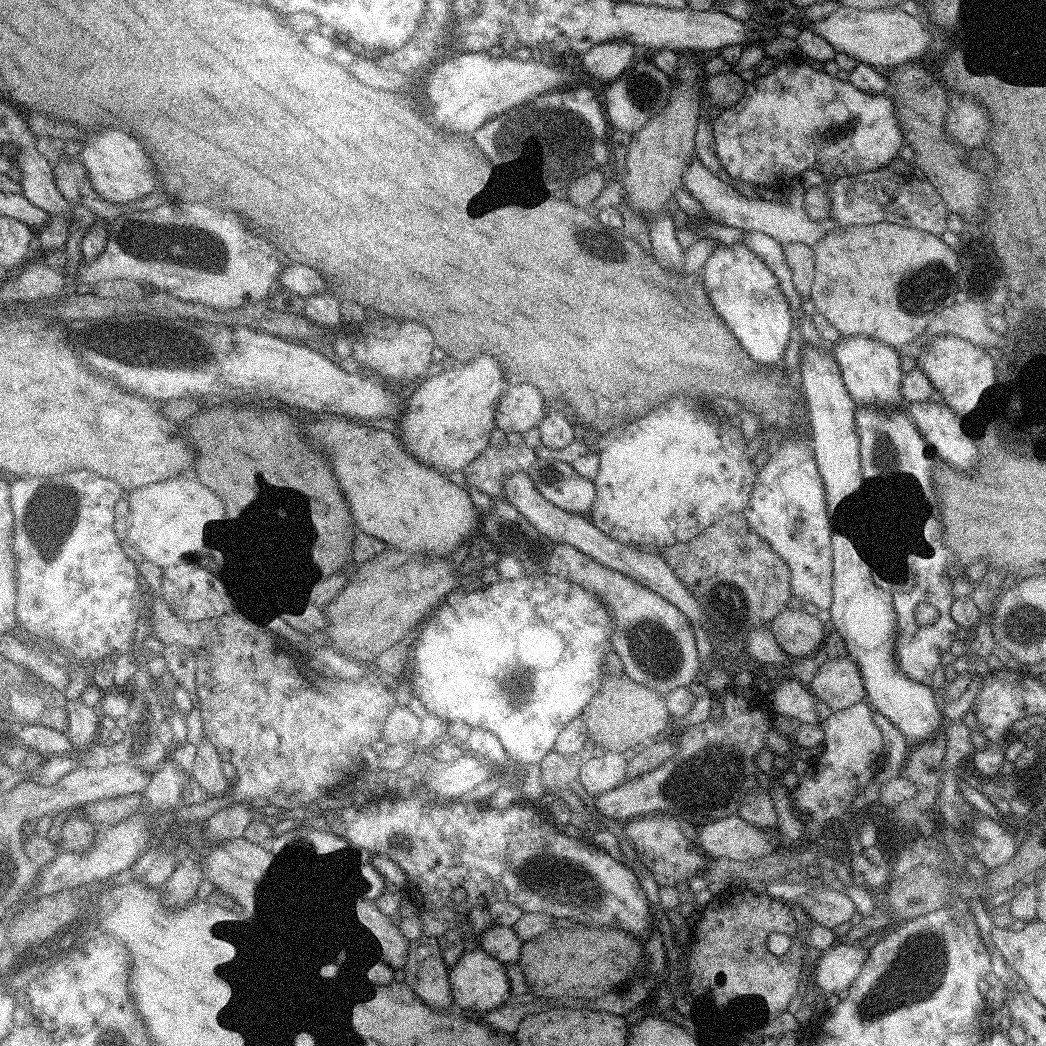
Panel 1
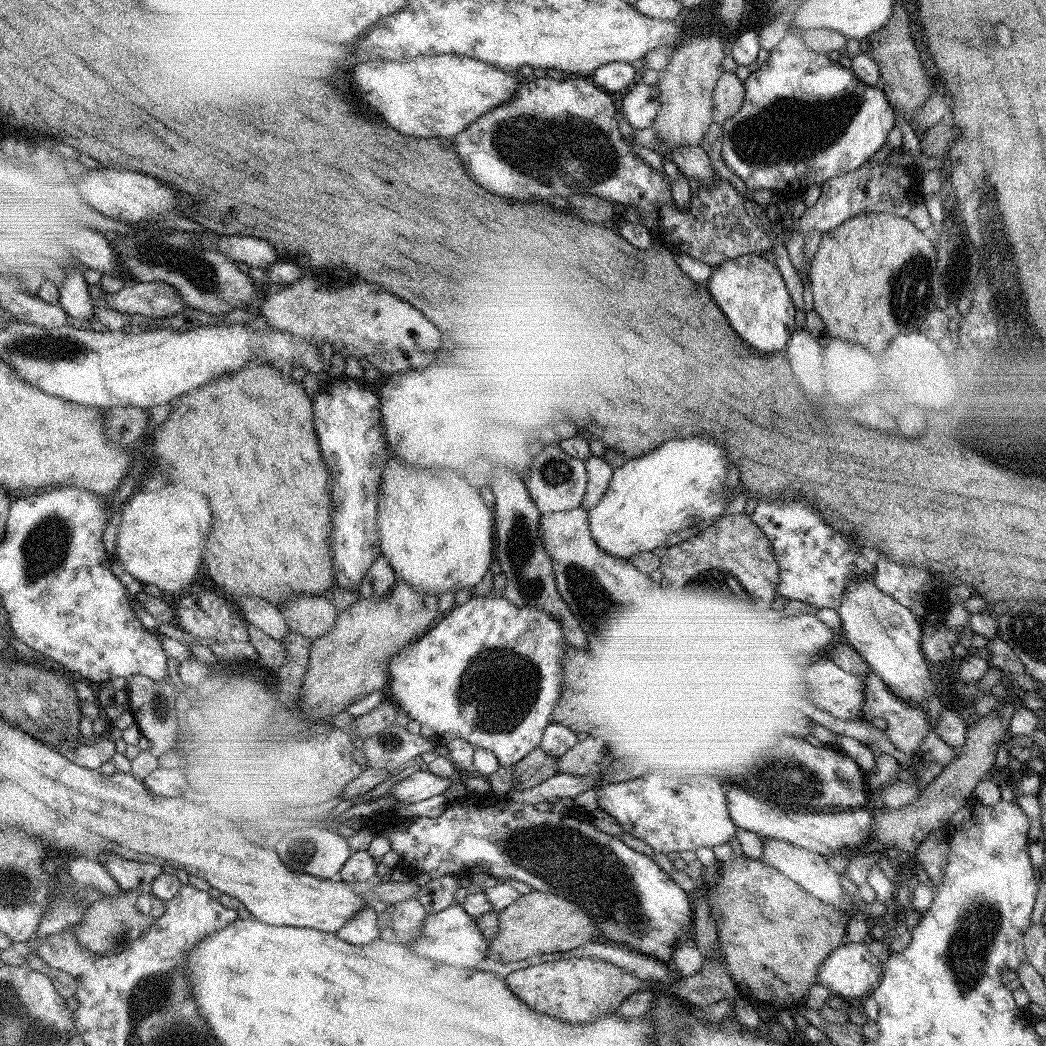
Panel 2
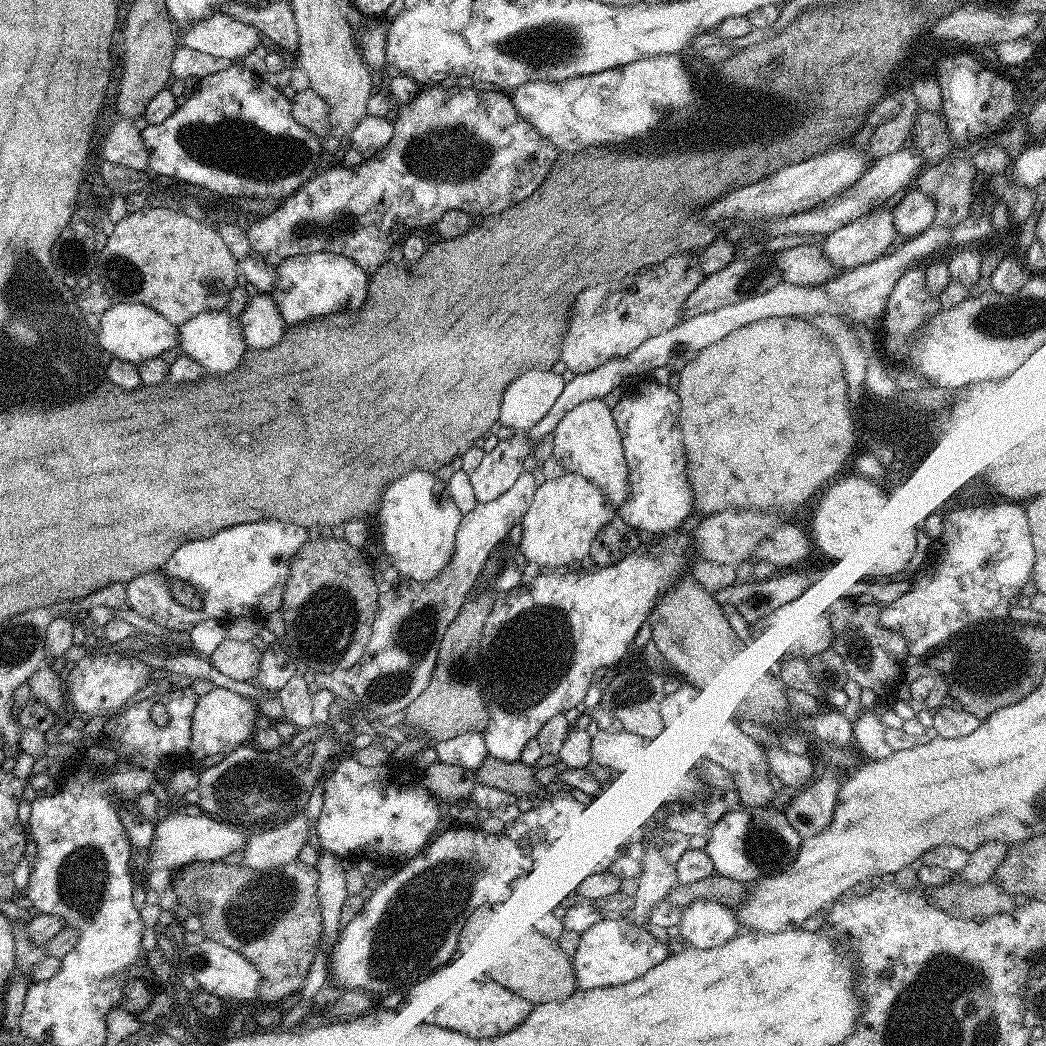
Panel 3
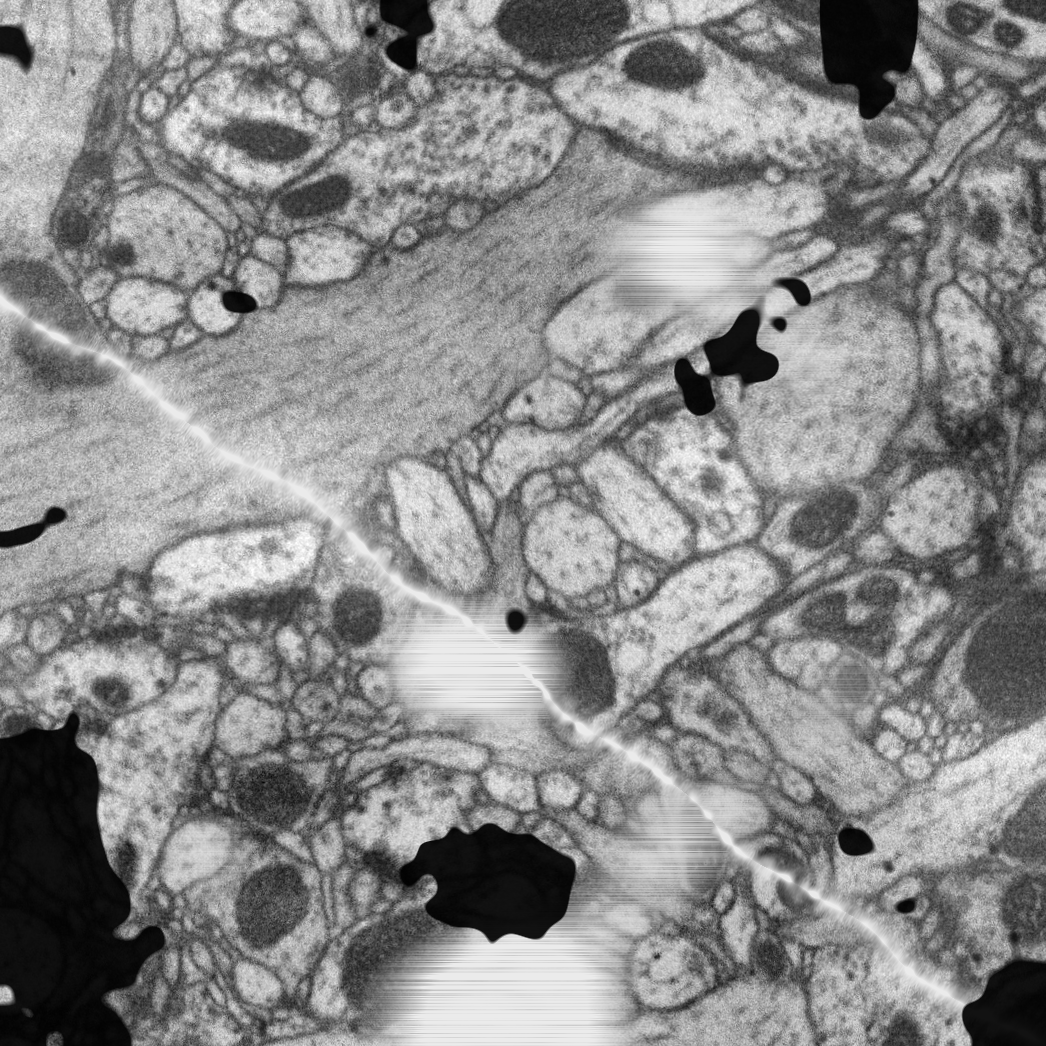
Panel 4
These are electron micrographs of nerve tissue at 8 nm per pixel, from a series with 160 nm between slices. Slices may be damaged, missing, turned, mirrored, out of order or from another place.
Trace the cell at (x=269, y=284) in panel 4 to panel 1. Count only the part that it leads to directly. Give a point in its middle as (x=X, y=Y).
(x=864, y=616)

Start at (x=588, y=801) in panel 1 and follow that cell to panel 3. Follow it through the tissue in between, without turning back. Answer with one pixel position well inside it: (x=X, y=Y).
(x=519, y=779)

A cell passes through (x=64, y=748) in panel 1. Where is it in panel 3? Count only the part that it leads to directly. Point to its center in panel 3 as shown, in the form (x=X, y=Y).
(x=949, y=722)

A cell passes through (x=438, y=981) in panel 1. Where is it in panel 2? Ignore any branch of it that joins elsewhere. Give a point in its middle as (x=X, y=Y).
(x=407, y=917)

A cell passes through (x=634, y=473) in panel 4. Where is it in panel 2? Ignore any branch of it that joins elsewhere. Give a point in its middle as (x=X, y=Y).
(x=434, y=416)

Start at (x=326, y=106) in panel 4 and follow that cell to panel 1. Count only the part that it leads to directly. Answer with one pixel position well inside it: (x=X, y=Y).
(x=721, y=90)

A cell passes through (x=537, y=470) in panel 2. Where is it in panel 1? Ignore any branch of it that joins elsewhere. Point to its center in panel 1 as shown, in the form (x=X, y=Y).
(x=558, y=483)

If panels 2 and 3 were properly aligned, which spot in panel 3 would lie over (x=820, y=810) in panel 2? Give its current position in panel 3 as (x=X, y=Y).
(x=229, y=817)

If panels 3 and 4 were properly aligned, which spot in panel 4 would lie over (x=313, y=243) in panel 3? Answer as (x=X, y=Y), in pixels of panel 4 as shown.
(x=302, y=219)

